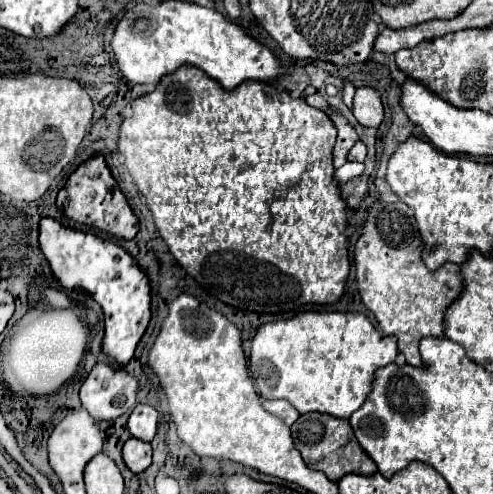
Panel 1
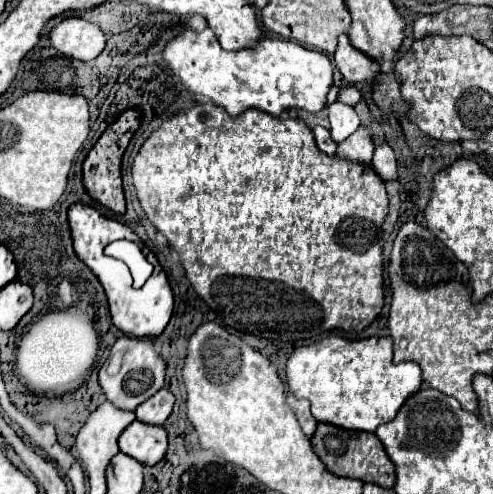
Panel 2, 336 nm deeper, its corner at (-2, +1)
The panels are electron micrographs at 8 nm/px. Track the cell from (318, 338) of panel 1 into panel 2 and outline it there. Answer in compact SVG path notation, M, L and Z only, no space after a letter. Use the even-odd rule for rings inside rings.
M333 334L321 342L297 348L287 360L287 386L297 398L307 398L311 402L311 412L317 422L327 422L345 430L375 432L377 426L391 422L403 402L421 390L423 378L421 368L415 362L393 364L393 340L391 338L365 338L359 342L347 340L339 334Z

